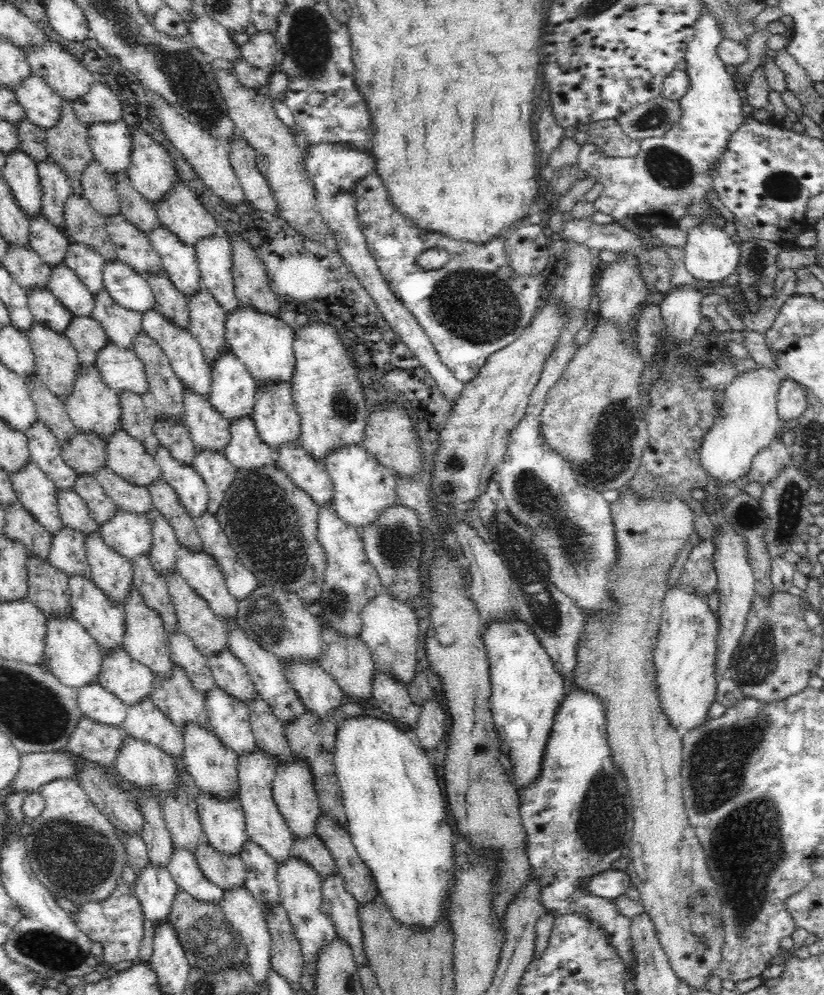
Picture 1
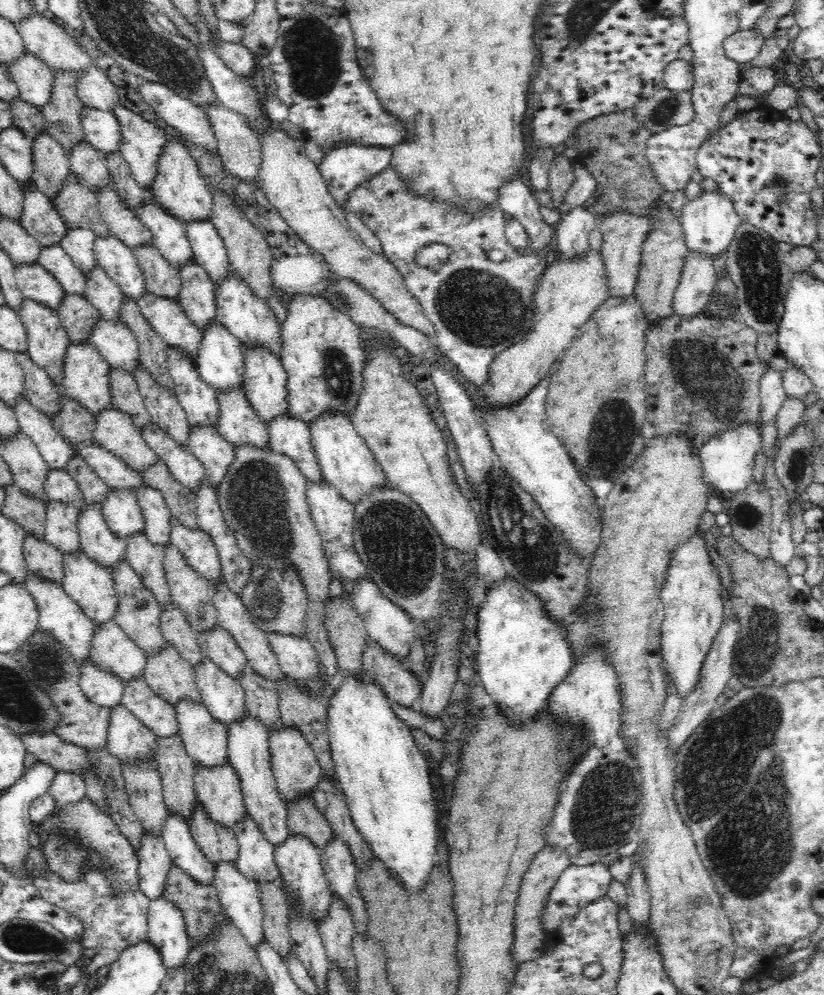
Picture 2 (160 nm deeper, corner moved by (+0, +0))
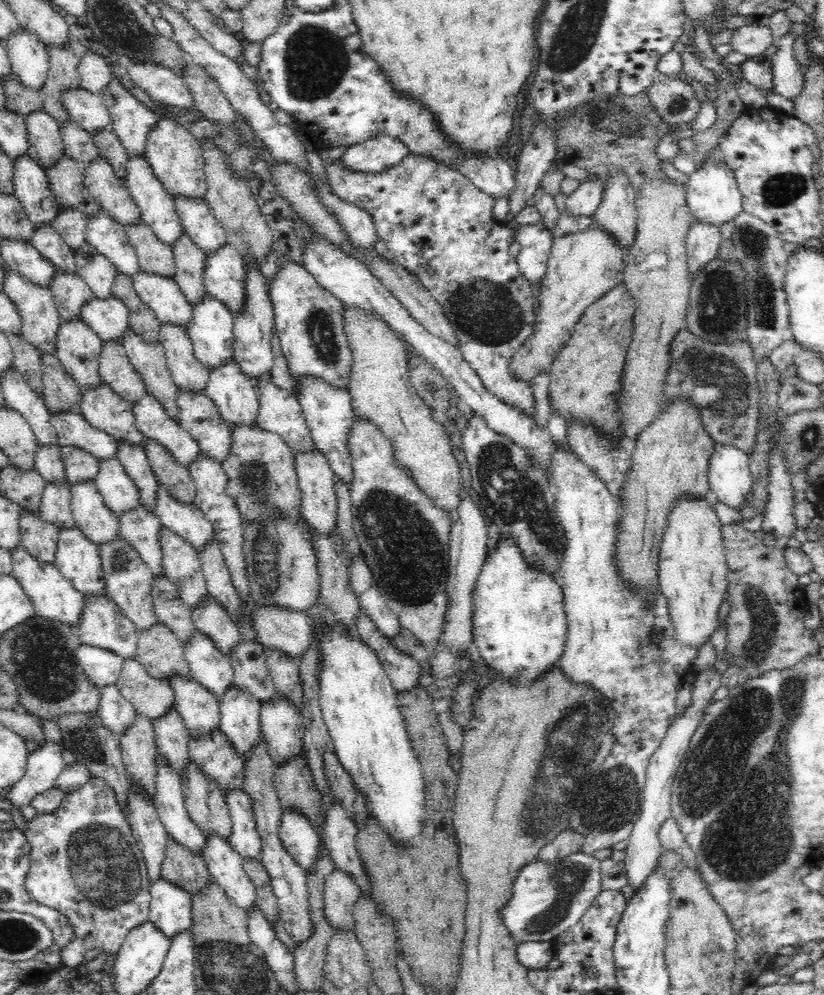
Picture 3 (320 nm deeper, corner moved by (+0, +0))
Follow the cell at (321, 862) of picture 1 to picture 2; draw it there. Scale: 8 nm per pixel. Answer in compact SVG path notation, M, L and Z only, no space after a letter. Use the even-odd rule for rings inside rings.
M312 796L298 798L296 802L286 805L287 827L289 834L302 834L312 841L312 844L323 849L333 835L330 822L324 813L316 807Z

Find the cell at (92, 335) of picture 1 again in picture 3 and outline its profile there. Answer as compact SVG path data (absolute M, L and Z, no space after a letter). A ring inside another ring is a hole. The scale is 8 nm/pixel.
M55 268L47 287L53 294L61 319L66 322L70 319L80 319L82 305L94 297L92 289L88 288L88 284L76 272L70 273L58 268Z

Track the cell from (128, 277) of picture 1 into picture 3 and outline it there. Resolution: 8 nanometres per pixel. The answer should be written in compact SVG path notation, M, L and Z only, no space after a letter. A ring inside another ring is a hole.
M104 209L88 216L86 238L96 251L108 258L117 273L131 278L140 270L138 255L128 240L125 226L116 222Z

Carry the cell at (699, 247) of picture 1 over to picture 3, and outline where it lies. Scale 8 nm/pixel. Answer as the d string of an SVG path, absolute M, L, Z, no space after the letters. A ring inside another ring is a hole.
M706 159L689 177L686 202L690 215L692 215L692 221L702 221L702 223L721 227L724 222L732 220L743 211L743 197L732 169L720 165L712 159Z

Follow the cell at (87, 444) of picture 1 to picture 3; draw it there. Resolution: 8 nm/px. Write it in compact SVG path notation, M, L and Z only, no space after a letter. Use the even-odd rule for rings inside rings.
M41 353L42 397L50 414L79 408L81 388L72 380L56 353Z

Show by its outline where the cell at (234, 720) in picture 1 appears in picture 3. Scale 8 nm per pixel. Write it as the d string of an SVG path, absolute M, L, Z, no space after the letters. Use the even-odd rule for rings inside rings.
M198 629L191 632L183 650L193 677L212 692L220 704L224 691L234 685L229 657L220 652L216 643Z

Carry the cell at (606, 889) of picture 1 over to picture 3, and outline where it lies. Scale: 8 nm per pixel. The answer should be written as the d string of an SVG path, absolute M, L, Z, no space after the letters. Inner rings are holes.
M578 851L565 856L559 863L546 863L538 858L526 863L512 883L509 901L498 910L517 944L552 941L558 934L574 926L603 891L600 862L592 855Z

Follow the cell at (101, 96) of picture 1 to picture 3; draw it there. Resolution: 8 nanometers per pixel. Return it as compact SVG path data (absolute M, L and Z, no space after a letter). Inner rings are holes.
M87 50L78 63L80 87L98 94L114 80L115 73L111 65L100 54Z

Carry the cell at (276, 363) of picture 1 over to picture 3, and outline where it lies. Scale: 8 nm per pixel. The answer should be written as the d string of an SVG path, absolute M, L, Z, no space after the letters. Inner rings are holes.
M224 243L218 250L207 254L203 272L206 292L224 303L234 318L240 314L246 298L245 266L242 255L232 245Z

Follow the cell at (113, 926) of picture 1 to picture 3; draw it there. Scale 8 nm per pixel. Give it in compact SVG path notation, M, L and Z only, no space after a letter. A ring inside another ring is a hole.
M90 777L79 789L73 790L64 797L64 801L60 807L53 811L51 814L37 814L35 817L26 821L26 830L23 831L24 836L27 838L30 845L30 866L24 881L26 890L30 896L41 905L47 906L57 910L63 914L72 925L74 931L74 938L61 948L61 959L63 966L67 966L73 972L80 971L85 964L84 954L87 950L98 948L100 952L107 952L108 955L115 954L120 950L126 935L136 926L140 926L143 922L149 920L149 904L152 898L149 891L150 877L148 877L148 869L146 868L146 861L144 855L138 846L138 841L132 832L130 823L120 807L119 801L116 799L114 789L108 785L106 781L98 777Z

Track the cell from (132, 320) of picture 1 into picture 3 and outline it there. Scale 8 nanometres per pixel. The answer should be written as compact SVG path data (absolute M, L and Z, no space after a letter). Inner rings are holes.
M86 241L75 254L75 272L92 289L94 296L105 299L112 295L116 267L96 247Z

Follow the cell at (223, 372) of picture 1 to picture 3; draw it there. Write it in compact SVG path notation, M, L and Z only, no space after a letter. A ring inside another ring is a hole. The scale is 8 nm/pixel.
M210 294L193 306L192 322L185 329L191 338L194 355L205 369L219 369L227 360L234 359L234 320L228 307Z

